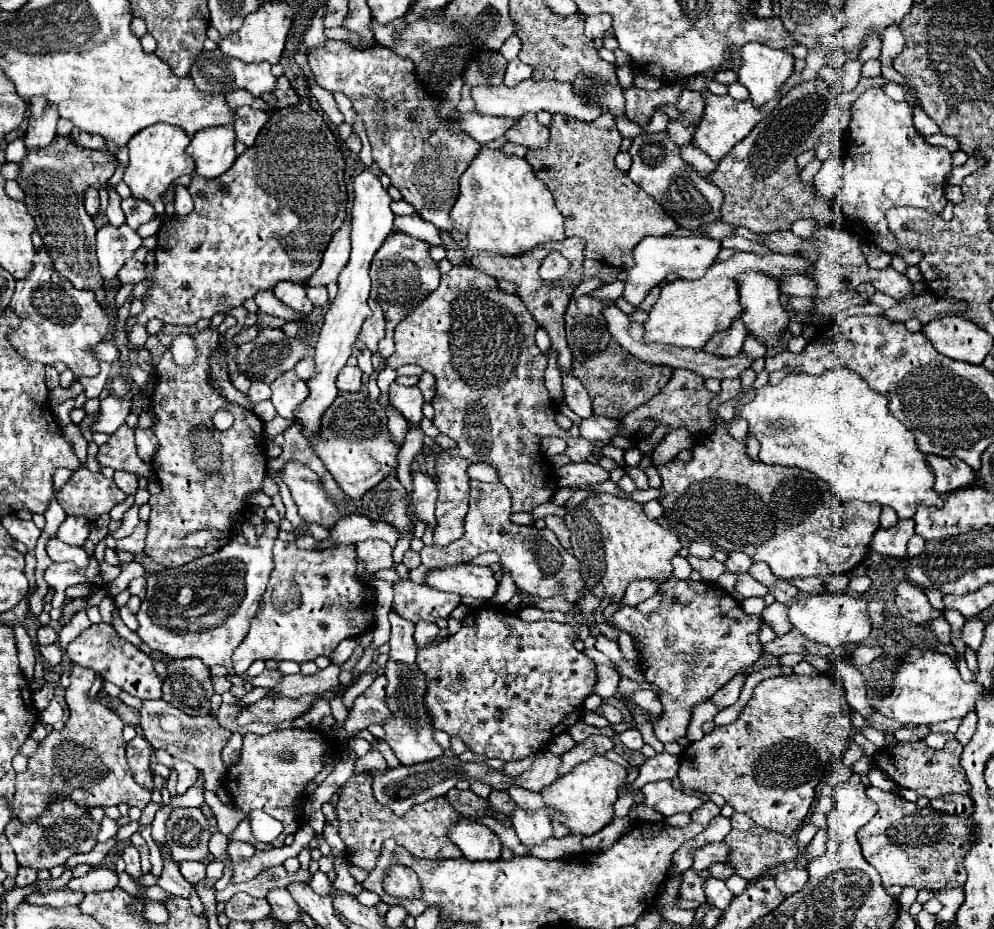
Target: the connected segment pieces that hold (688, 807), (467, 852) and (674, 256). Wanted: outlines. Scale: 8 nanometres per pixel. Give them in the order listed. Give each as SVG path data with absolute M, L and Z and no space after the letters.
M669 780L645 784L641 790L645 794L645 804L655 808L663 816L673 816L677 812L689 814L703 804L699 796L689 796L683 790L675 790Z
M459 818L449 830L447 836L453 844L459 846L467 860L499 860L501 842L493 830L473 822L469 818Z
M649 236L643 238L635 246L635 266L629 272L629 280L625 282L625 300L631 302L633 306L641 304L643 298L649 294L651 288L659 286L667 274L675 272L681 278L699 278L705 274L705 270L715 262L717 254L721 250L721 242L707 238L707 236L687 236L687 238L677 238L677 236Z

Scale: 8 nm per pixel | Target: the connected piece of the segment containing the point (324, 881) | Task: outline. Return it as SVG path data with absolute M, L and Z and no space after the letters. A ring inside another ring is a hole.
M315 872L313 876L311 876L311 882L307 882L317 894L331 894L331 890L333 890L333 882L327 878L327 874L323 874L323 872Z

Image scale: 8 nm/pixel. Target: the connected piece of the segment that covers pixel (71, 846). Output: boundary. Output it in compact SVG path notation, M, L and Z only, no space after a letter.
M57 798L49 804L49 810L43 812L37 820L23 824L13 818L5 826L5 836L15 850L19 866L29 866L35 870L51 870L55 866L65 864L65 860L73 854L85 854L97 844L97 834L101 830L99 822L93 822L89 808L81 808L69 798Z

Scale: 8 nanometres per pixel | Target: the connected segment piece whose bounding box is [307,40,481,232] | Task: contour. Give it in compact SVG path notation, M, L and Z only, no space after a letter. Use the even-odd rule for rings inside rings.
M325 40L321 48L307 50L307 60L321 88L343 92L353 102L355 112L363 118L375 164L391 178L391 184L401 190L403 200L413 204L423 220L449 232L453 224L449 210L457 198L459 178L479 154L481 144L453 128L453 118L437 116L441 100L429 96L423 84L419 84L411 58L403 58L383 46L361 52L345 42ZM379 100L387 108L383 114L387 128L377 128L375 124L373 108Z

